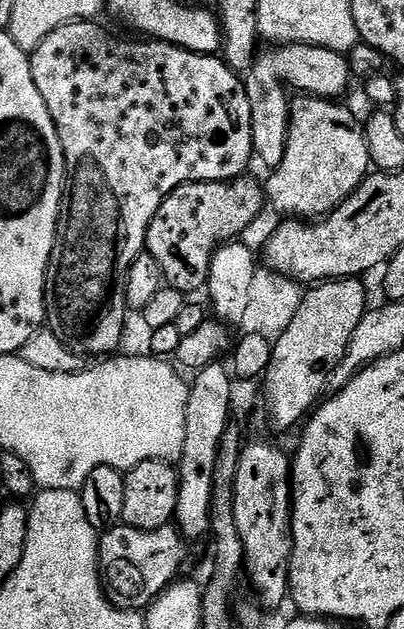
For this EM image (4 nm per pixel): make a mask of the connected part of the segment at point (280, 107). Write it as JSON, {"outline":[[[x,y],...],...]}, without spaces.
{"outline":[[[289,42],[287,44],[276,44],[272,50],[261,49],[256,55],[252,69],[247,71],[244,87],[250,100],[252,109],[252,152],[257,163],[265,166],[265,171],[271,172],[282,164],[282,156],[286,152],[286,140],[288,139],[288,115],[290,113],[290,94],[284,91],[284,86],[293,86],[296,92],[313,98],[330,98],[333,100],[343,99],[348,85],[354,82],[352,69],[348,67],[348,59],[339,50],[311,46],[301,42]]]}

